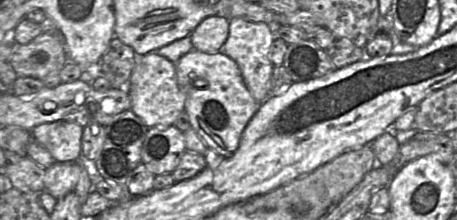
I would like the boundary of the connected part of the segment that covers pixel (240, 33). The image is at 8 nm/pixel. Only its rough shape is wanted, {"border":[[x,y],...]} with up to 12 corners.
{"border":[[229,20],[221,52],[238,64],[259,103],[274,68],[274,28]]}

